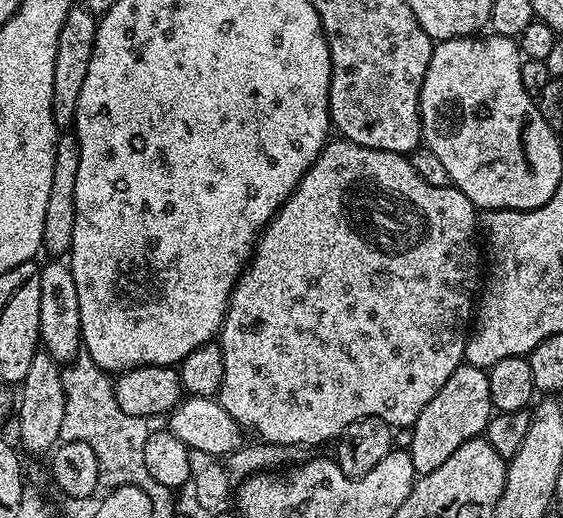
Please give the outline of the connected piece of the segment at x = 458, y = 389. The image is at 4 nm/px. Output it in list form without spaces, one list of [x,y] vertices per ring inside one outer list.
[[[463,362],[456,370],[452,370],[448,382],[436,390],[436,398],[432,398],[432,402],[420,410],[420,418],[416,418],[409,429],[408,451],[415,473],[423,476],[436,470],[436,466],[441,466],[451,454],[456,454],[464,442],[479,439],[485,433],[491,415],[489,371]]]

